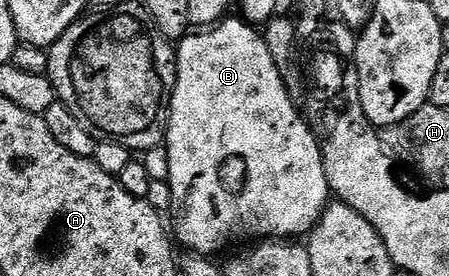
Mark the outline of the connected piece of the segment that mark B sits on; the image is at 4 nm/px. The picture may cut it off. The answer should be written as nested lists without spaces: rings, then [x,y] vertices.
[[[225,18],[215,26],[209,26],[203,30],[193,31],[191,34],[184,37],[179,41],[176,48],[176,85],[172,91],[172,107],[168,110],[168,130],[166,133],[166,147],[168,149],[168,161],[170,162],[170,174],[168,175],[168,185],[172,191],[172,207],[170,209],[171,215],[176,215],[176,232],[174,228],[174,240],[177,245],[180,244],[182,249],[187,250],[189,253],[200,253],[204,257],[211,257],[212,252],[220,252],[227,246],[231,240],[244,240],[248,239],[248,242],[259,242],[265,238],[300,238],[305,234],[312,231],[312,227],[320,221],[320,215],[323,214],[324,209],[328,207],[330,203],[330,193],[328,191],[328,183],[326,182],[326,170],[324,169],[324,153],[322,151],[321,141],[311,132],[309,121],[305,119],[302,112],[299,112],[297,105],[293,103],[290,91],[284,85],[282,78],[279,76],[278,68],[274,64],[274,58],[270,54],[270,50],[266,46],[263,35],[253,25],[245,22],[243,19],[237,18]]]

